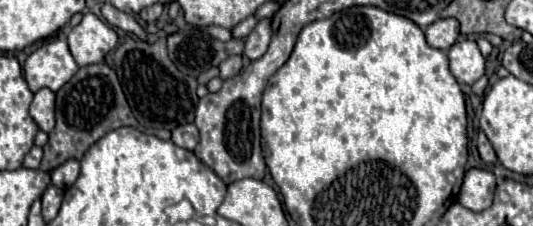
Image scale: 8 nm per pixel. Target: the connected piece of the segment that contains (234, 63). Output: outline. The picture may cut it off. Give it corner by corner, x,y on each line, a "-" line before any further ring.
228,56
222,64
220,64
220,78
232,78
238,74
238,70
242,68
242,56

